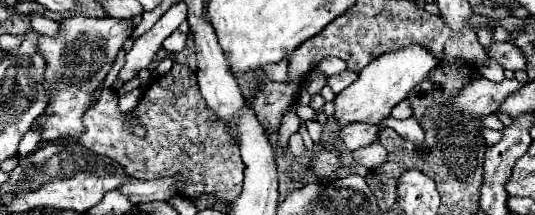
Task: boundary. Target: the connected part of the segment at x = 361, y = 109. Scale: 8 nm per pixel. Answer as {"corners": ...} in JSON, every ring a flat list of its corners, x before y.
{"corners":[[422,44,402,46,394,52,386,52,372,60,358,76,354,84,350,84,346,90,342,90,336,96,336,120,338,124,350,124,350,122,368,122,368,124,380,124,384,118,390,116,392,108,402,102,424,78,428,78,430,70,438,66,438,58,430,52,430,48]]}

